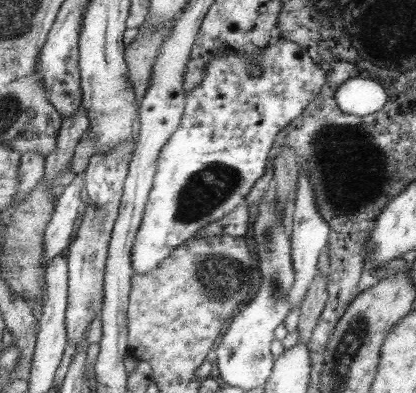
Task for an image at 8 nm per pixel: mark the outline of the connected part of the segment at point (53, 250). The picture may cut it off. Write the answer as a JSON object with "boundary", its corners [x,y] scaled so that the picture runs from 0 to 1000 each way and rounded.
{"boundary":[[[180,448],[171,471],[161,473],[161,481],[147,491],[147,501],[142,501],[142,511],[137,511],[130,545],[123,555],[123,562],[111,583],[111,654],[101,662],[101,672],[108,672],[108,692],[111,674],[120,659],[142,654],[142,646],[166,626],[166,616],[171,616],[171,606],[166,601],[175,601],[175,590],[180,588],[180,560],[185,560],[185,550],[190,550],[190,529],[195,524],[204,524],[200,514],[195,514],[195,483],[204,478],[204,453],[195,455],[188,448]]]}

